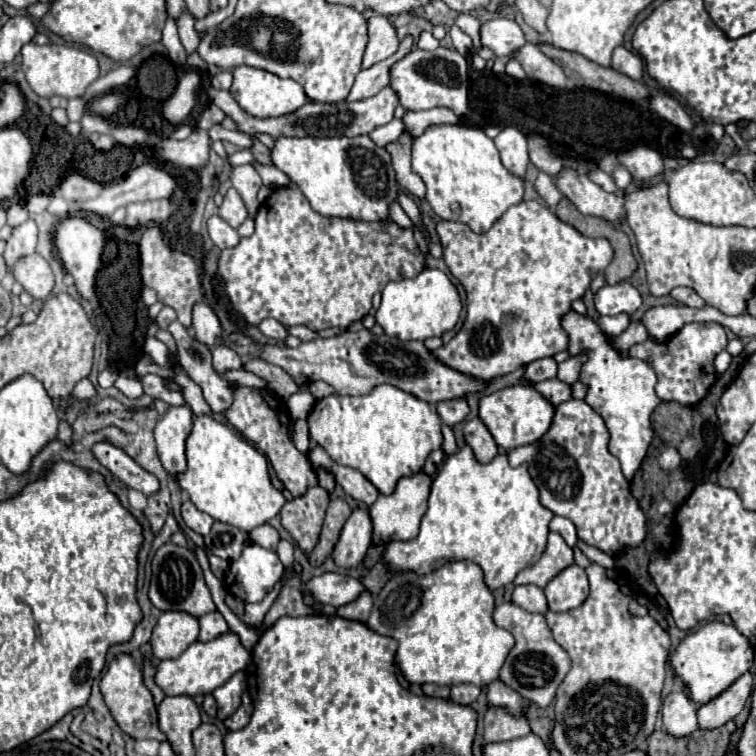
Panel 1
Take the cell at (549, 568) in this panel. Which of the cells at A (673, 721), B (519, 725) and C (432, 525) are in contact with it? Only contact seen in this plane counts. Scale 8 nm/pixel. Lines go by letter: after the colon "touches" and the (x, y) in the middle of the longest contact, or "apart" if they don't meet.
A: apart
B: apart
C: touches (538, 558)

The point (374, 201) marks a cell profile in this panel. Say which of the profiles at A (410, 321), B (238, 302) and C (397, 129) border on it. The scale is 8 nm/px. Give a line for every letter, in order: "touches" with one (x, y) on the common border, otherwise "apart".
A: apart
B: touches (329, 215)
C: touches (373, 142)

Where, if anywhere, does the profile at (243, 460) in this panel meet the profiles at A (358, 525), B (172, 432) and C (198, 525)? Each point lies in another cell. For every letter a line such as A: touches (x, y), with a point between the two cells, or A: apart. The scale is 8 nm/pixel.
A: apart
B: touches (185, 449)
C: touches (196, 507)

